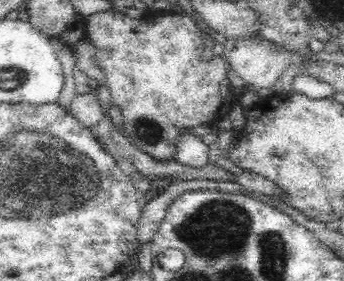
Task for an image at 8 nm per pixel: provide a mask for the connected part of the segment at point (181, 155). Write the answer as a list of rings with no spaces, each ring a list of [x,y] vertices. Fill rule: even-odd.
[[[190,130],[182,131],[175,142],[175,154],[172,157],[179,165],[201,169],[209,162],[209,146]]]

